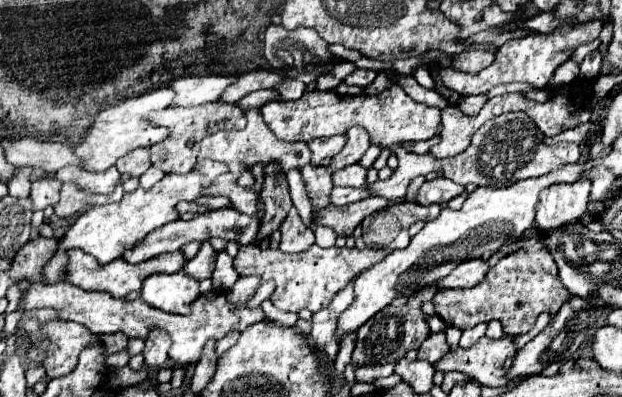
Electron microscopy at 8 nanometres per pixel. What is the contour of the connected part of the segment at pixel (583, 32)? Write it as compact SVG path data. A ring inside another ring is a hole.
M586 21L586 23L564 23L560 25L552 35L538 35L538 37L524 37L524 39L516 39L516 41L508 41L506 45L502 45L496 53L494 63L476 73L462 73L462 71L454 71L454 69L444 69L442 71L442 83L450 89L454 89L460 95L480 95L486 93L488 89L492 89L498 83L512 83L512 81L528 81L532 83L536 89L542 89L548 79L554 75L556 67L562 65L564 61L570 59L572 51L582 45L588 43L592 39L596 39L602 31L602 21ZM594 25L594 31L592 31Z

